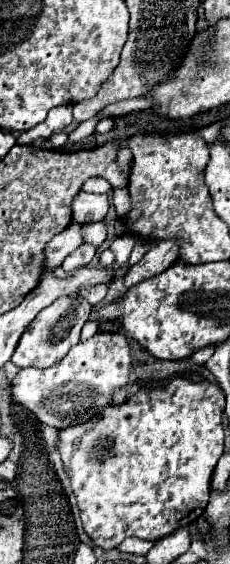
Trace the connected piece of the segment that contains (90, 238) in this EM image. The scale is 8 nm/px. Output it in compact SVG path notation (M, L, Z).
M91 222L91 224L85 224L85 242L93 244L93 246L101 246L101 242L105 240L107 232L105 232L105 226L103 222Z

